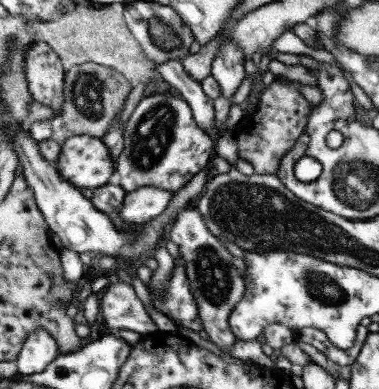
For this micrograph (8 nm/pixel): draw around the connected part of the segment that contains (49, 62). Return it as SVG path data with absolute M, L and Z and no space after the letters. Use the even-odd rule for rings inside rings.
M36 40L26 55L26 78L29 91L33 99L43 103L43 106L50 106L58 117L62 114L64 96L64 81L66 70L63 67L62 59L53 51L46 42Z

